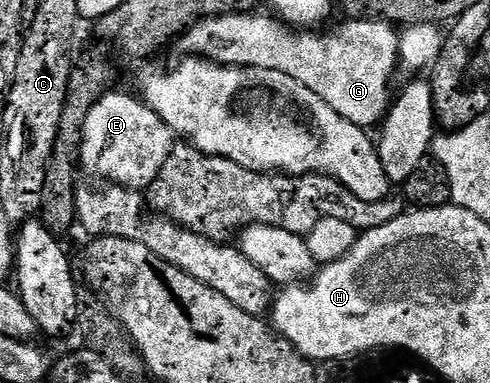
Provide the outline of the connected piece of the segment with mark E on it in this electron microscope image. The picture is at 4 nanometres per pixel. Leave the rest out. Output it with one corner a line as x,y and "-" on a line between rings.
113,92
102,96
90,108
90,116
86,116
80,164
100,178
96,180
144,192
162,172
162,164
166,164
173,145
172,129
149,106
128,94

